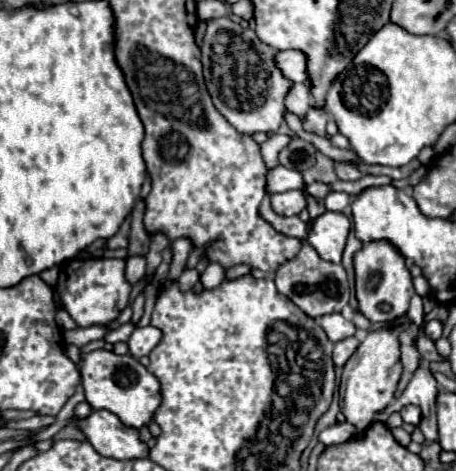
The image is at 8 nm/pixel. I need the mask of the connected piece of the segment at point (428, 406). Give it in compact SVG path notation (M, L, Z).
M417 367L417 371L413 373L413 377L411 377L407 389L403 391L403 395L378 412L373 422L386 423L389 416L394 412L399 412L401 407L407 404L419 405L423 409L421 431L423 431L427 441L437 441L437 417L435 417L437 393L439 393L439 387L437 387L435 377L431 375L431 371L427 367Z

